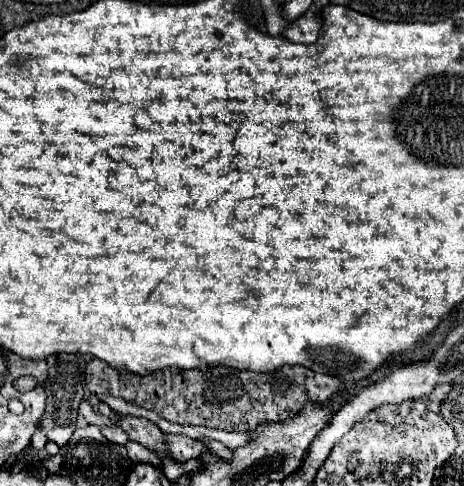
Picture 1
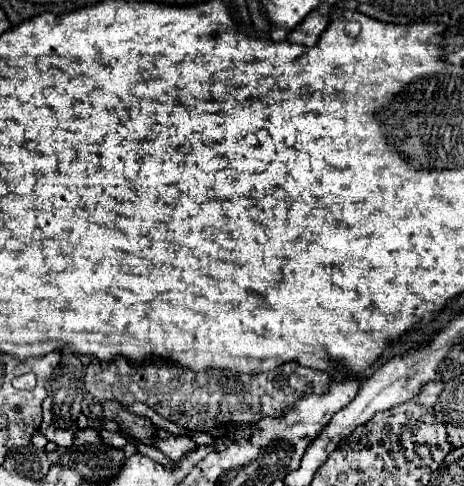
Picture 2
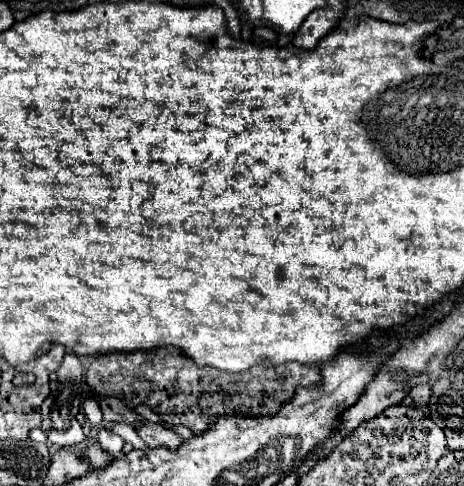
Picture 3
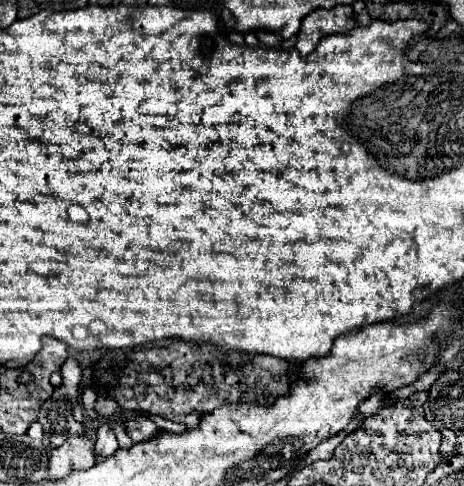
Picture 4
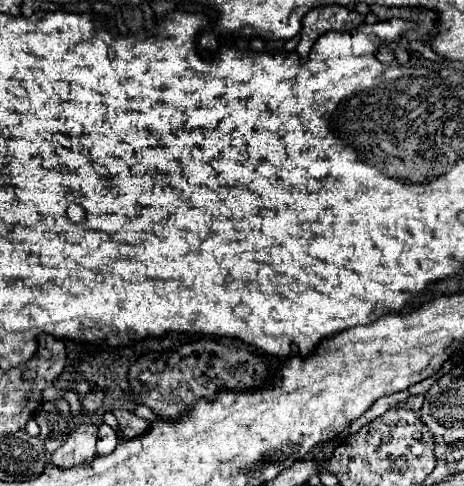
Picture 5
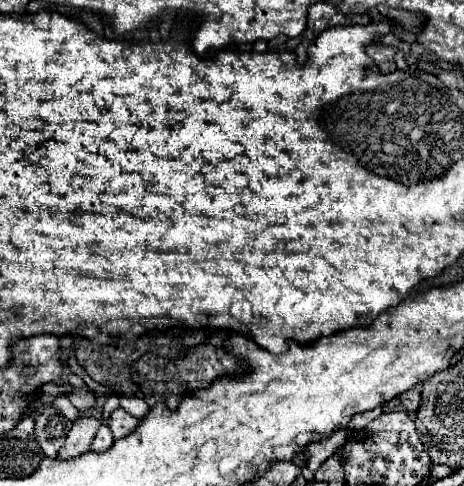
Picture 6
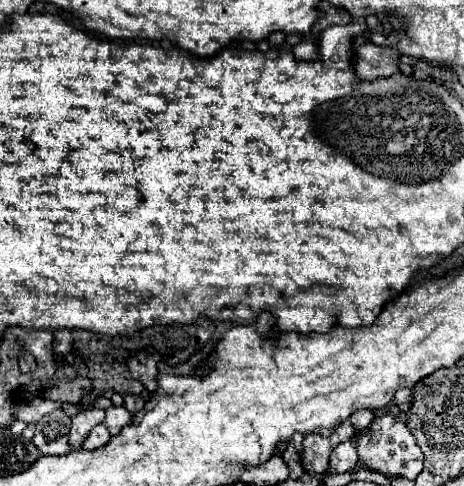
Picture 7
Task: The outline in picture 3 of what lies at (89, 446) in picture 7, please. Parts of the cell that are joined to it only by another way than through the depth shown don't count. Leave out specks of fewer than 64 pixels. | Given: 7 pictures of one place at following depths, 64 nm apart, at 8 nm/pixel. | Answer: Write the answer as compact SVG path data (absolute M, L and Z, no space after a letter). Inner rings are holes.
M100 428L98 442L102 444L102 450L108 452L108 454L112 454L112 456L120 456L122 454L124 440L120 436L116 436L110 428Z

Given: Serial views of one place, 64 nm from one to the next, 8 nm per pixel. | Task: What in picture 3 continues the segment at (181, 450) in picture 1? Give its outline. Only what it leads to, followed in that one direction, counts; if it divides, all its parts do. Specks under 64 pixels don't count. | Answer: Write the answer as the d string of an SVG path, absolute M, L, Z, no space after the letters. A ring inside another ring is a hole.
M144 420L140 426L136 426L134 428L136 430L136 434L148 444L148 446L158 446L158 444L168 444L168 448L174 448L182 438L180 436L176 436L174 432L170 432L170 430L166 430L164 426L160 426L160 424L154 424L154 422L148 422L148 420Z

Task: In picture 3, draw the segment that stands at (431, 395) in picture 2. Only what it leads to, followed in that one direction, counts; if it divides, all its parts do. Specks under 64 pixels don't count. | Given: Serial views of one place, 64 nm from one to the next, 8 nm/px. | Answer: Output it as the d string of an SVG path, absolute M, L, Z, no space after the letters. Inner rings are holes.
M430 384L412 388L412 390L410 390L410 398L412 398L412 402L414 402L414 404L418 404L418 406L428 404L428 400L430 400Z

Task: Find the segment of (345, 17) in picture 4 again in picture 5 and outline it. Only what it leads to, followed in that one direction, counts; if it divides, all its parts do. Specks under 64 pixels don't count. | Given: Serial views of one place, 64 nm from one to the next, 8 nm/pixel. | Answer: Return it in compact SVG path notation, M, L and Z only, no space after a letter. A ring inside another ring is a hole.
M316 6L304 16L302 22L302 32L300 32L300 42L296 46L296 51L302 60L308 58L310 46L314 40L330 30L350 30L364 23L364 15L346 10L344 6Z

